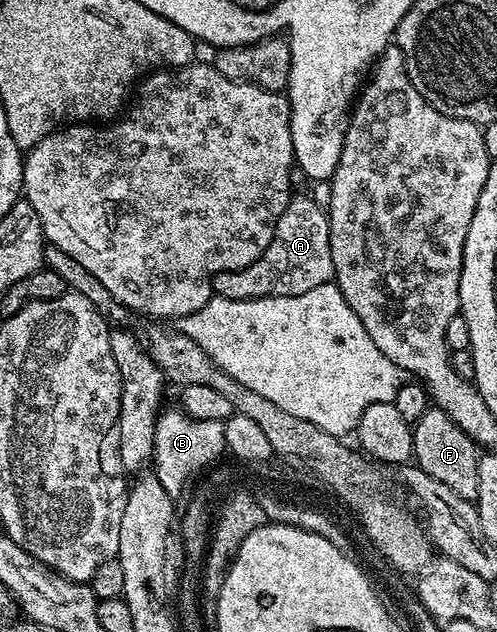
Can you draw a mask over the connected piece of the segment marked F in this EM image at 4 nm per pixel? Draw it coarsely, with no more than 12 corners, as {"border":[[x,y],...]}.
{"border":[[435,406],[412,425],[413,460],[476,501],[479,445]]}

